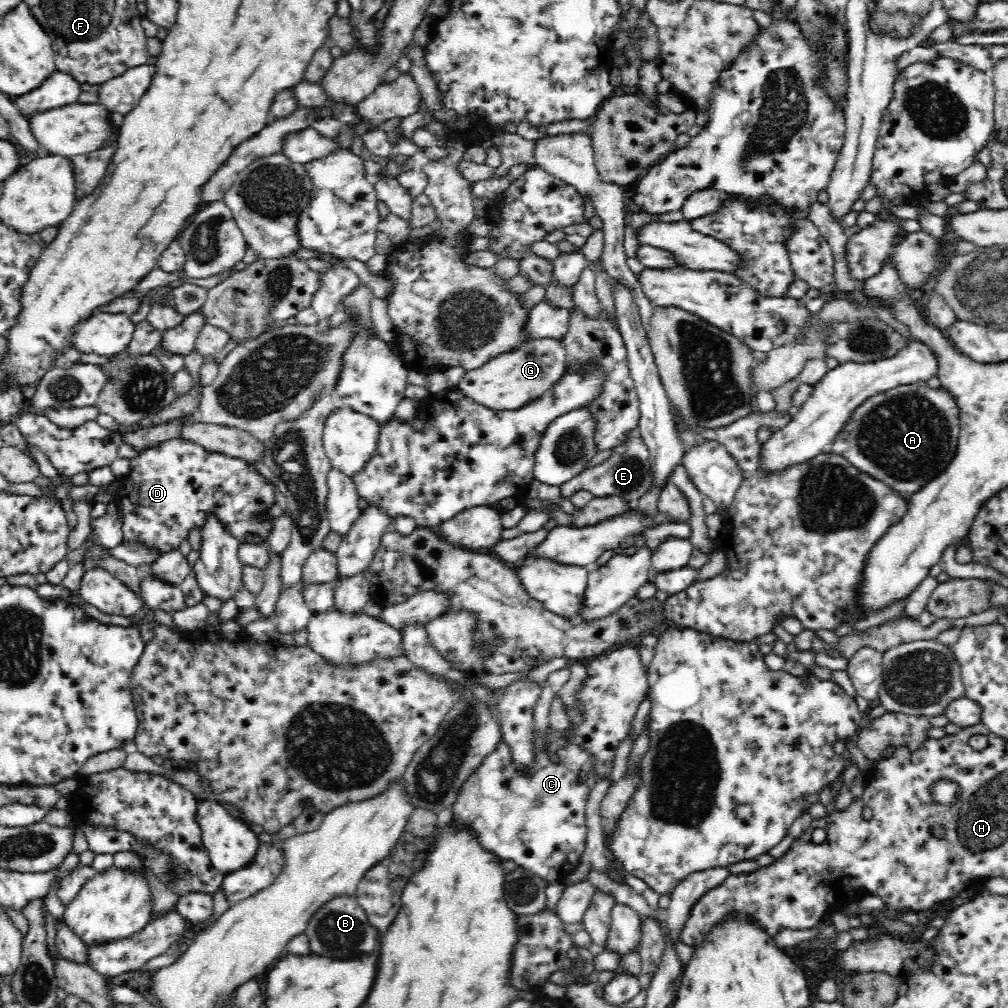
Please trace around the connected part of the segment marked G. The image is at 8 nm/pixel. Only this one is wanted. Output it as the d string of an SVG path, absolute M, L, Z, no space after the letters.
M535 339L512 352L502 353L485 362L479 369L465 373L456 388L482 406L495 411L515 411L539 400L547 390L555 388L568 372L567 352L560 341Z

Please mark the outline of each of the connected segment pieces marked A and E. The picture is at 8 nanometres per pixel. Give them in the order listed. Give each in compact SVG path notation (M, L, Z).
M916 382L894 386L867 398L828 449L844 454L844 458L874 478L884 478L884 483L900 494L915 494L944 470L957 446L959 430L955 398L941 386L920 386Z
M632 428L626 434L626 438L616 446L612 454L599 466L584 470L578 477L571 478L568 483L560 486L561 495L570 500L572 494L578 490L588 490L594 497L612 496L620 498L630 506L639 498L642 498L652 487L654 487L654 475L650 467L650 452L638 428Z

